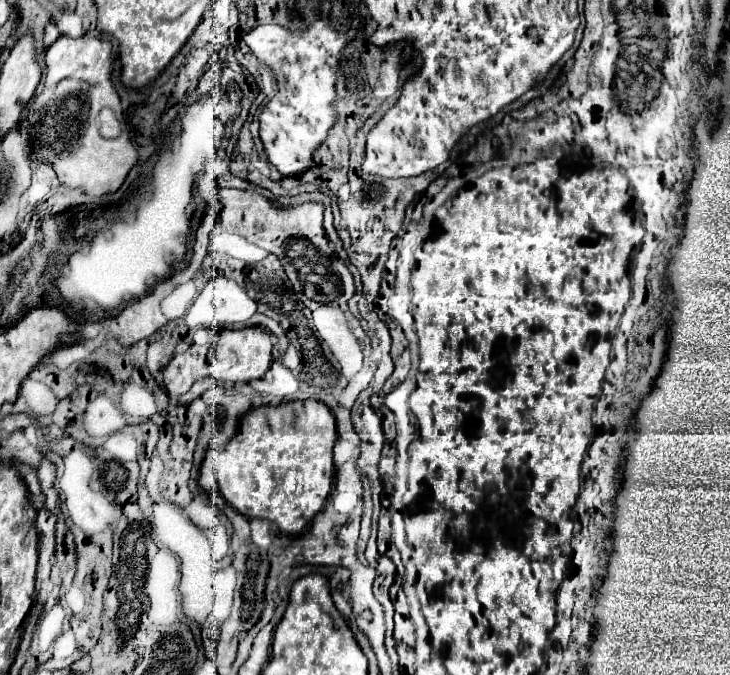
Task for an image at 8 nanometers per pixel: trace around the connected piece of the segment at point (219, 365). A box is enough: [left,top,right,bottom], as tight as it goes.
[212,326,272,382]

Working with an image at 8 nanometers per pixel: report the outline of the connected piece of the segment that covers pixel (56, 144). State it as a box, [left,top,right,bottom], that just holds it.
[28,34,138,196]

